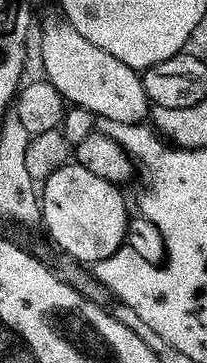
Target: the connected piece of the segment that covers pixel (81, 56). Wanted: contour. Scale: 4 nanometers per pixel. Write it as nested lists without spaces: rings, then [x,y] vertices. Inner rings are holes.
[[[68,21],[47,22],[39,44],[44,80],[50,81],[66,102],[86,109],[94,118],[106,117],[109,123],[135,125],[150,116],[151,102],[141,82],[141,73],[127,67],[127,63],[119,63],[119,59],[103,51],[103,47],[95,47],[91,39],[83,39],[83,35],[79,35]]]

